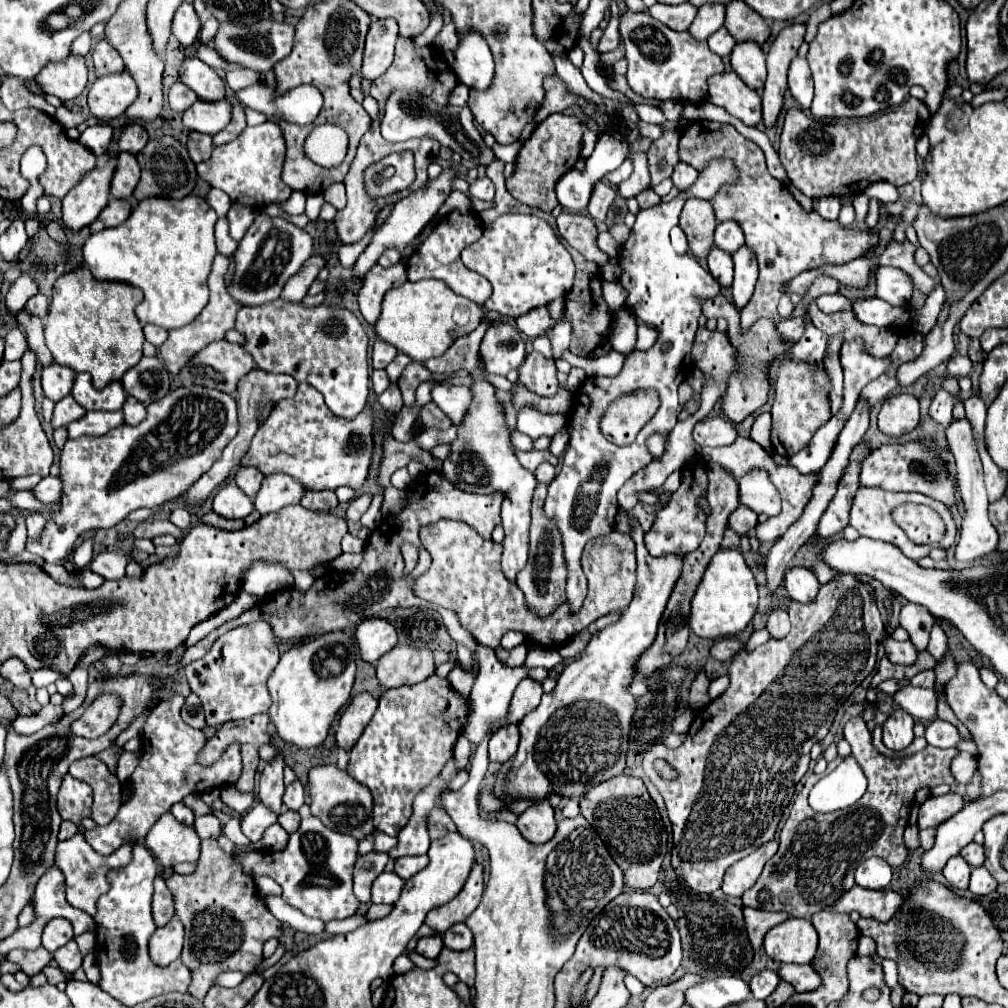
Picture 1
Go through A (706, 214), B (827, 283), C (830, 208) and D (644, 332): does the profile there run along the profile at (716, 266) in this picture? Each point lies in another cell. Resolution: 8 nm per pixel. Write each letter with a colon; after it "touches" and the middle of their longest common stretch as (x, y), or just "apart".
A: touches (708, 253)
B: apart
C: apart
D: apart

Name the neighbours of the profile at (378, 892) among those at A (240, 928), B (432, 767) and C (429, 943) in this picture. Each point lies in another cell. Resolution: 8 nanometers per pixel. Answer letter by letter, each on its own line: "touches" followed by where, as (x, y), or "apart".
A: apart
B: apart
C: apart

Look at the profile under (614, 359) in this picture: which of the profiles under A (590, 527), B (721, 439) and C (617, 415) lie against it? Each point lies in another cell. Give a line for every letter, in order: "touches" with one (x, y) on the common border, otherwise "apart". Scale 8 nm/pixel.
A: touches (610, 376)
B: apart
C: apart

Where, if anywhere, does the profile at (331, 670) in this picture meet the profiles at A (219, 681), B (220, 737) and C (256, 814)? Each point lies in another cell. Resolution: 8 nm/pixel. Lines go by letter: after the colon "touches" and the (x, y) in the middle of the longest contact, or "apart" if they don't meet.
A: touches (267, 684)
B: touches (270, 719)
C: apart

